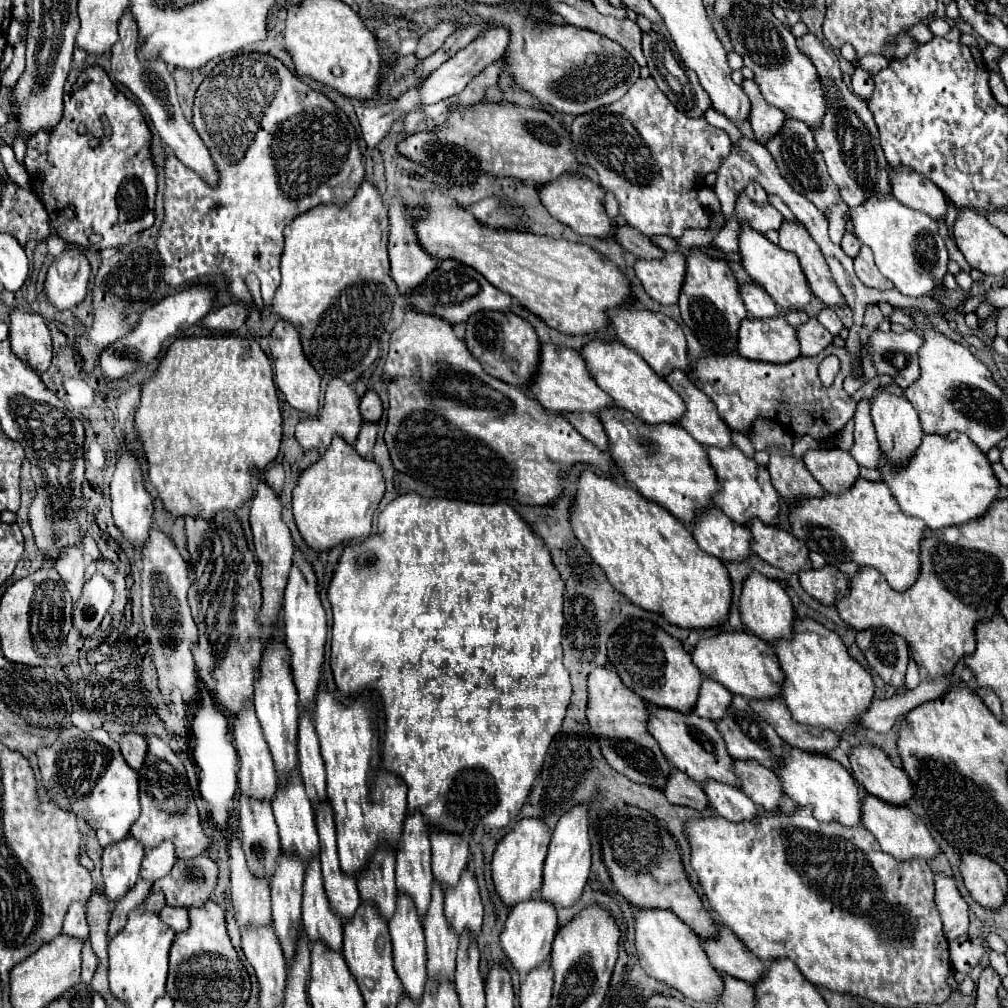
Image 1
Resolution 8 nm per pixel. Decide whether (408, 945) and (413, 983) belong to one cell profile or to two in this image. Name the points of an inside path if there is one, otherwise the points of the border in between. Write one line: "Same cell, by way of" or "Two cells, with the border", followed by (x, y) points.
Same cell, by way of (408, 963)

